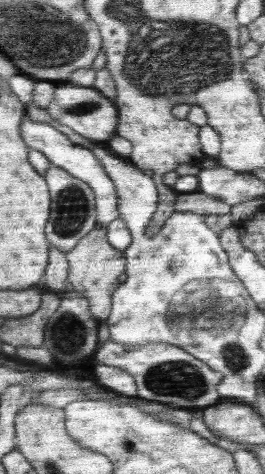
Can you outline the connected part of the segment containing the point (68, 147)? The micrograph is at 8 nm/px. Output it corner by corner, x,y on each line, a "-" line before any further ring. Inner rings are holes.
36,122
35,127
31,127
31,129
33,129
33,133
21,133
23,141
29,145
29,148
43,153
53,165
63,168
67,173
73,175
73,177
78,177
94,191
96,199
96,223
100,226
105,226
119,218
118,195
112,177
107,175
105,168
102,167
102,163
97,160
97,157
93,157
93,153
89,149
85,149
85,147
81,147
78,144
73,144
68,136
62,132
51,133
53,129
47,123

